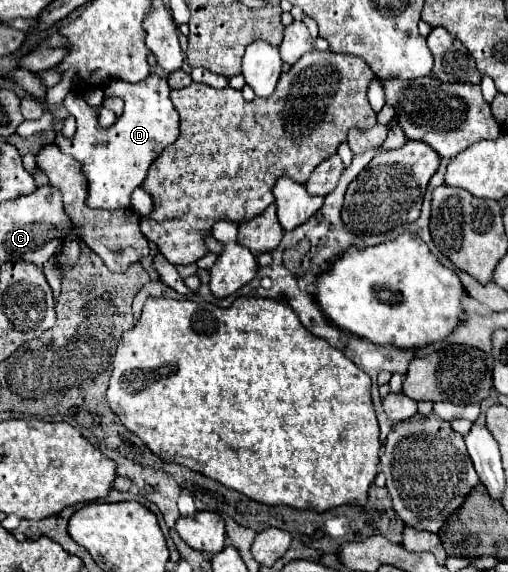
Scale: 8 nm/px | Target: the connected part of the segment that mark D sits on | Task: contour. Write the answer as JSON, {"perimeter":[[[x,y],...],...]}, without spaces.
{"perimeter":[[[149,75],[137,85],[129,85],[121,80],[112,80],[103,92],[104,98],[121,97],[125,99],[123,115],[111,125],[101,127],[99,115],[89,107],[79,93],[69,91],[65,97],[65,109],[77,119],[77,133],[73,139],[57,135],[57,147],[73,159],[81,161],[83,171],[89,181],[87,205],[101,209],[129,207],[129,197],[147,177],[151,163],[163,153],[163,149],[177,141],[179,137],[179,115],[169,99],[169,85],[165,77]]]}

